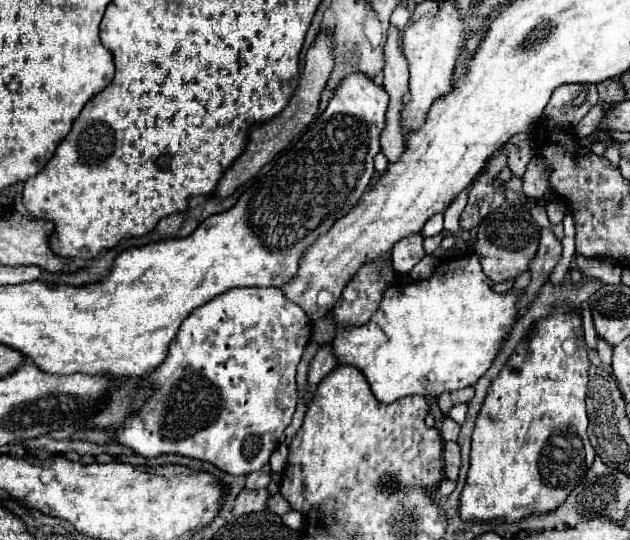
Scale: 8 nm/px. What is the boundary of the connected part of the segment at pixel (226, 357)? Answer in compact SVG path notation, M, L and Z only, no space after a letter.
M235 288L235 290L229 290L229 292L213 298L211 302L193 310L193 314L181 324L175 340L171 342L165 362L161 366L157 366L151 376L151 382L155 384L155 392L153 392L149 404L145 404L141 408L141 412L131 416L125 422L125 428L115 430L115 440L145 458L157 458L161 454L181 454L187 458L209 462L209 464L217 466L221 472L231 474L231 476L241 476L241 474L245 476L249 472L261 470L261 466L265 466L269 462L271 452L277 448L283 430L291 424L291 418L293 418L293 412L295 412L295 406L299 400L295 370L297 370L297 364L301 360L303 348L309 342L309 338L311 338L311 320L297 304L293 304L289 298L285 298L285 294L279 288Z

